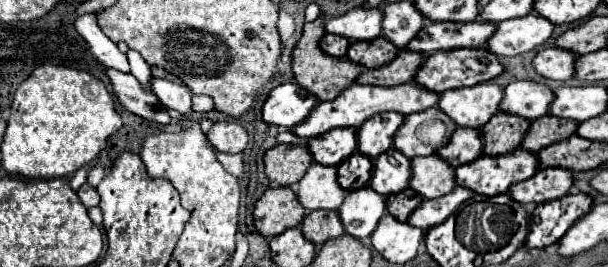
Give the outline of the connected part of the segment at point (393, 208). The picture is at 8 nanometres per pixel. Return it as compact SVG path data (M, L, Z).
M406 188L404 192L398 192L398 194L390 194L386 198L388 212L396 216L400 222L406 222L410 214L420 206L420 202L422 202L422 196L418 196L412 188Z

